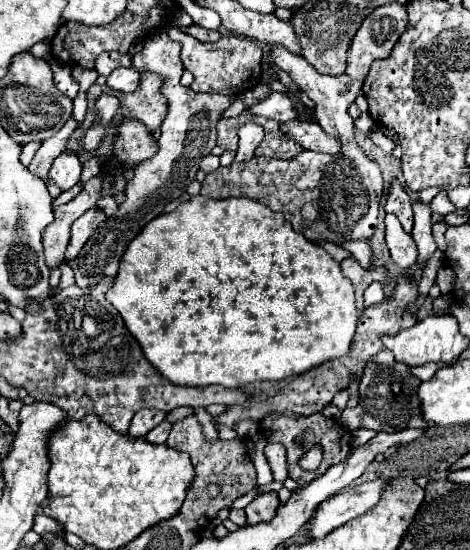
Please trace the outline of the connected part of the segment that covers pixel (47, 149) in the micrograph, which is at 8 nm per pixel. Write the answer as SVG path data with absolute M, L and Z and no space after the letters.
M73 117L59 129L59 133L55 133L53 135L53 139L47 139L47 141L43 141L41 143L41 147L39 147L39 151L35 153L35 157L33 157L33 161L31 161L31 165L29 165L29 171L31 173L35 173L37 177L41 177L41 179L45 179L45 175L49 173L49 169L51 169L51 165L53 165L53 161L65 151L65 145L67 145L67 139L71 137L71 133L75 131L75 127L77 127L77 123L73 121Z

